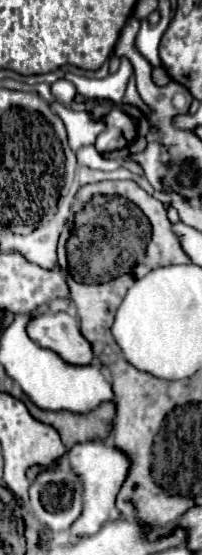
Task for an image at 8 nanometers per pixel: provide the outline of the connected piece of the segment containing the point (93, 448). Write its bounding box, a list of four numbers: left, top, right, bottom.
[69,442,129,536]

